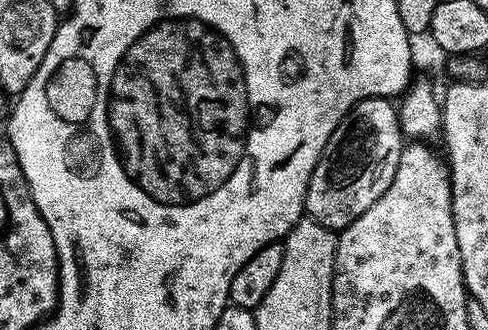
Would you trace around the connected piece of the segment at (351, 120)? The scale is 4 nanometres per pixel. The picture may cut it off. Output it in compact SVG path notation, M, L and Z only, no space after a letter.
M362 98L354 106L350 106L348 112L342 117L340 124L331 132L331 136L325 139L325 147L323 152L317 155L317 163L309 176L309 187L303 196L303 207L318 222L318 227L324 228L329 232L340 232L354 222L359 216L363 216L363 212L367 212L367 208L371 208L371 204L375 204L375 200L379 200L379 196L383 196L383 192L387 192L387 188L391 184L391 180L395 180L395 172L399 168L399 156L401 155L401 147L403 145L403 135L401 125L397 119L397 106L387 98Z

